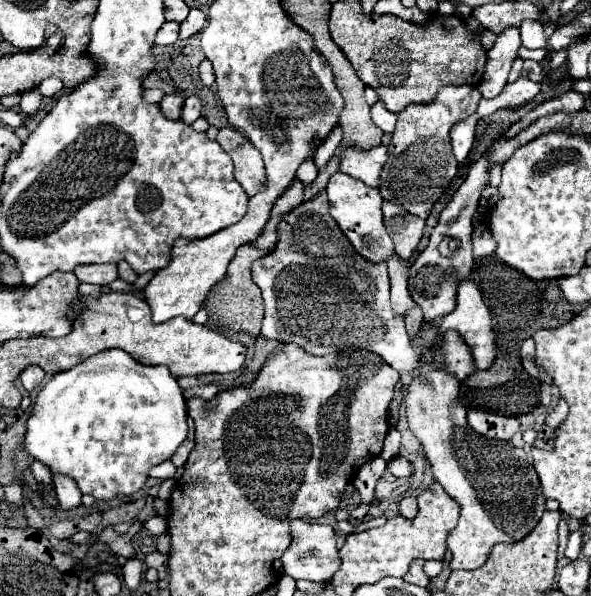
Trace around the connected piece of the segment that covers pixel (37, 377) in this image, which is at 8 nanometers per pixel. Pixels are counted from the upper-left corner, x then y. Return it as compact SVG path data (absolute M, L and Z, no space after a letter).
M31 365L21 373L21 383L23 383L25 391L29 391L29 393L39 389L43 381L45 381L45 371L39 365Z

